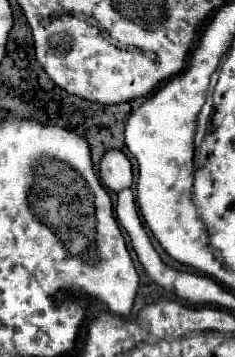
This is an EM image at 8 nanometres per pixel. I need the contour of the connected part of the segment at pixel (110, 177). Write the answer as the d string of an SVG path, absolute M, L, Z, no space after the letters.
M107 151L101 159L99 173L101 173L101 181L105 183L105 187L109 187L115 193L129 189L133 185L131 163L123 151Z

